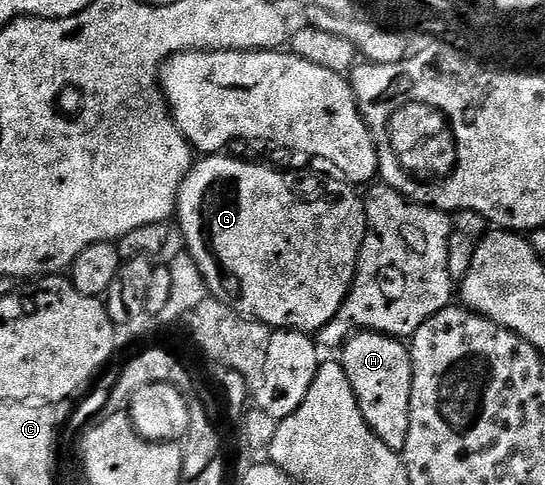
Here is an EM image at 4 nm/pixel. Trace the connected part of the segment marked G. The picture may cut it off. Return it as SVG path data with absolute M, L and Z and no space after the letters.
M206 155L195 160L188 175L178 191L178 208L176 222L182 228L182 237L186 240L185 252L196 259L196 267L200 267L200 275L204 275L209 296L223 301L237 313L269 325L271 330L296 329L299 333L317 334L319 329L329 323L342 309L346 297L350 294L350 286L354 283L354 272L358 266L358 256L366 238L366 207L359 190L349 181L334 185L334 181L314 181L314 177L278 177L278 173L270 173L270 169L250 169L250 165L234 165L234 161L225 161L221 155Z

